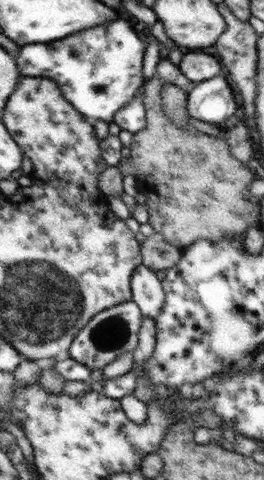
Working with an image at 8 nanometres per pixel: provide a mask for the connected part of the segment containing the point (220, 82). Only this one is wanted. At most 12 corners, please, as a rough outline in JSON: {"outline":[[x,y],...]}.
{"outline":[[221,75],[186,93],[189,117],[221,125],[233,116],[234,92]]}

